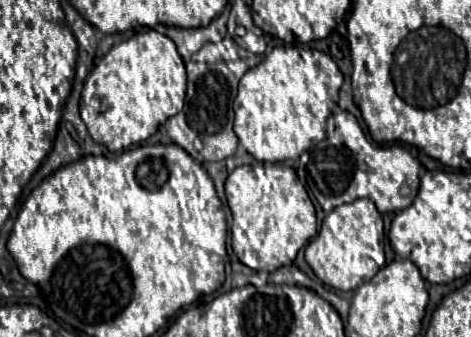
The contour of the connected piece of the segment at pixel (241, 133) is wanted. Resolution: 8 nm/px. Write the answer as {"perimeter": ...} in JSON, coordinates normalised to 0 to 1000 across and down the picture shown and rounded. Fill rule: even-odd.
{"perimeter":[[[628,134],[592,136],[577,145],[577,157],[544,199],[535,199],[531,211],[522,211],[522,223],[510,234],[510,252],[505,252],[505,282],[497,294],[497,395],[505,401],[505,418],[510,430],[548,478],[573,478],[573,484],[590,484],[590,478],[607,478],[607,472],[633,472],[641,454],[656,448],[669,427],[688,412],[692,401],[692,353],[696,341],[703,341],[705,323],[713,318],[718,306],[718,270],[726,258],[726,217],[713,193],[713,181],[692,157],[679,157],[669,145],[645,142],[645,151],[637,151],[637,139]]]}

